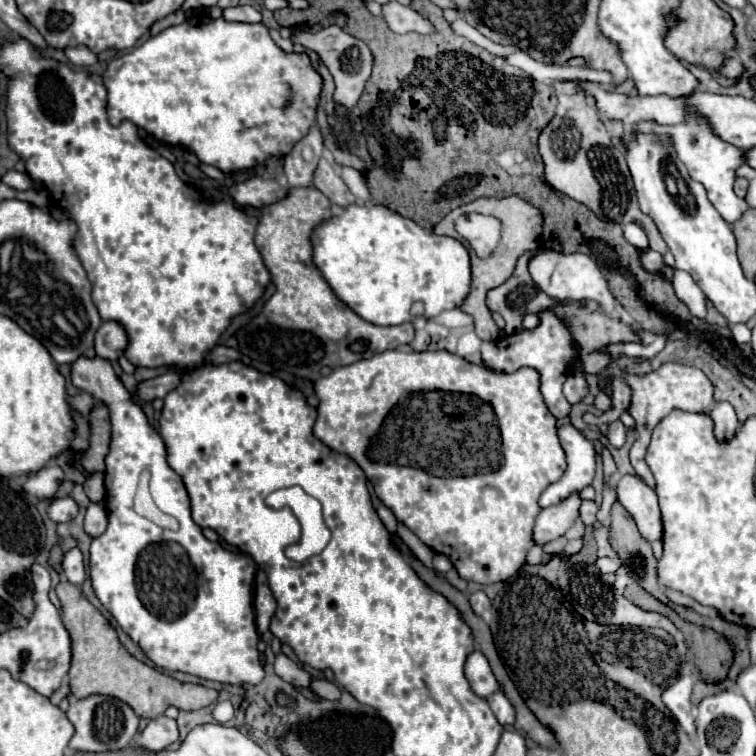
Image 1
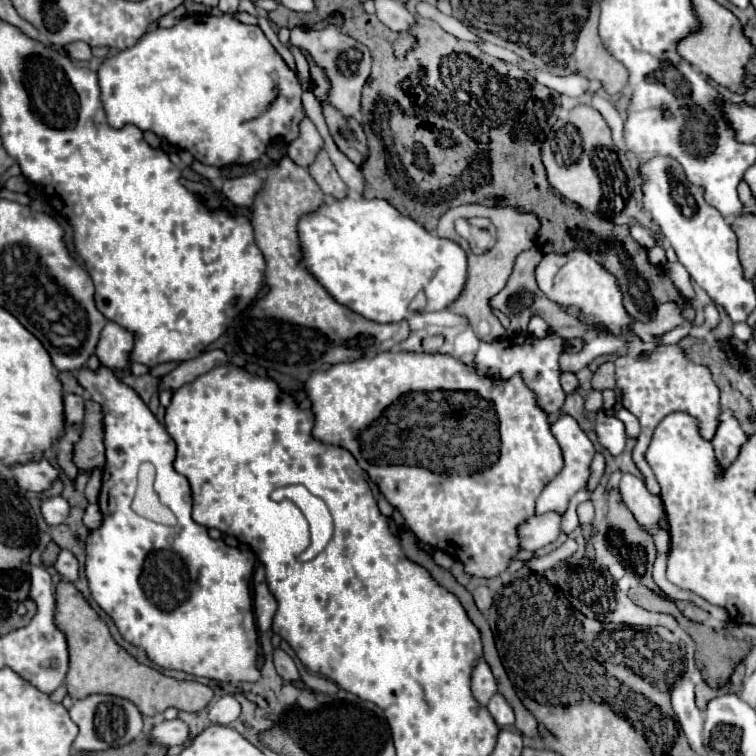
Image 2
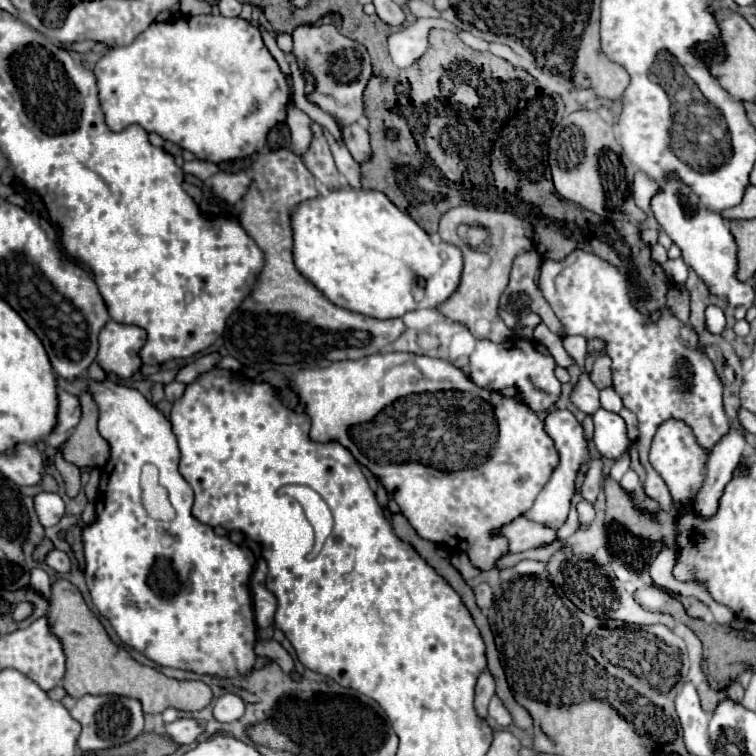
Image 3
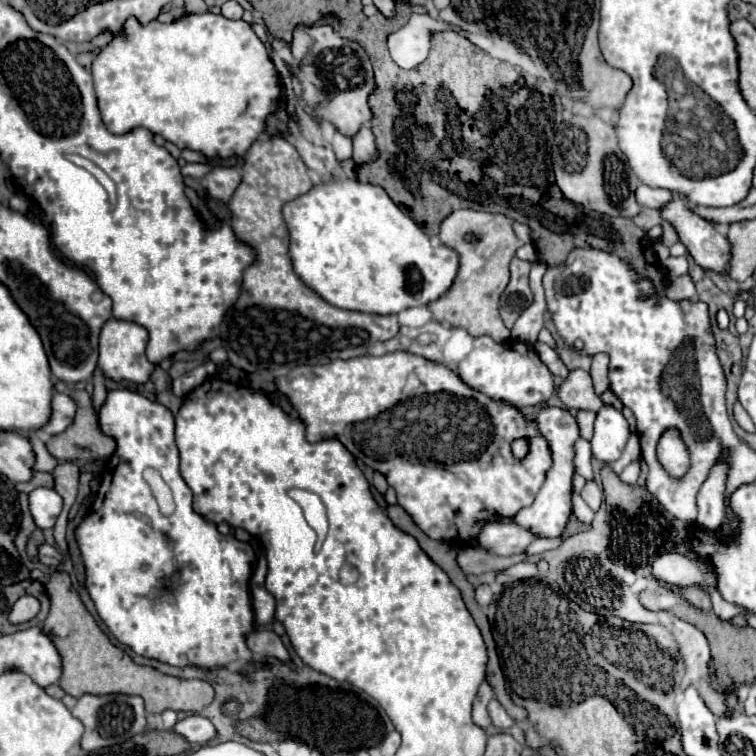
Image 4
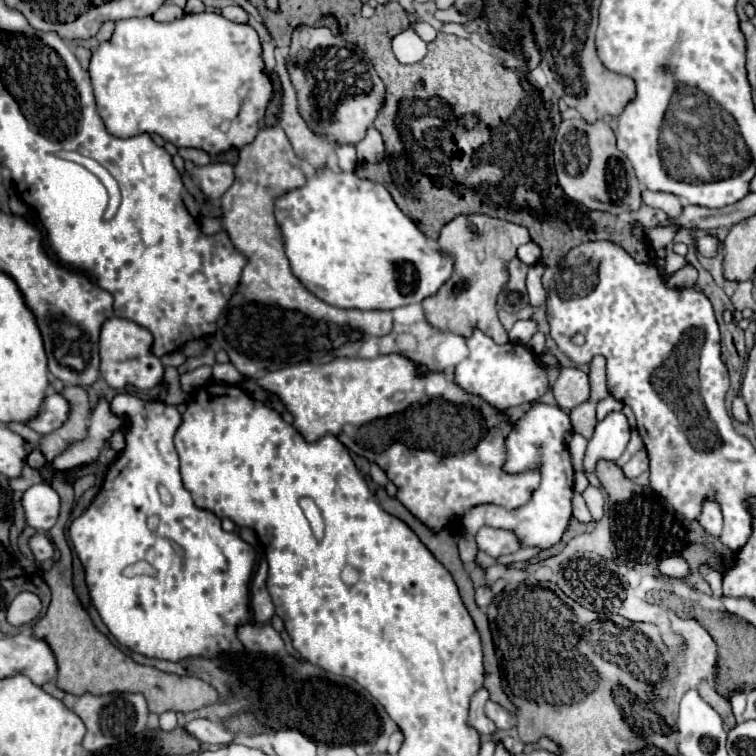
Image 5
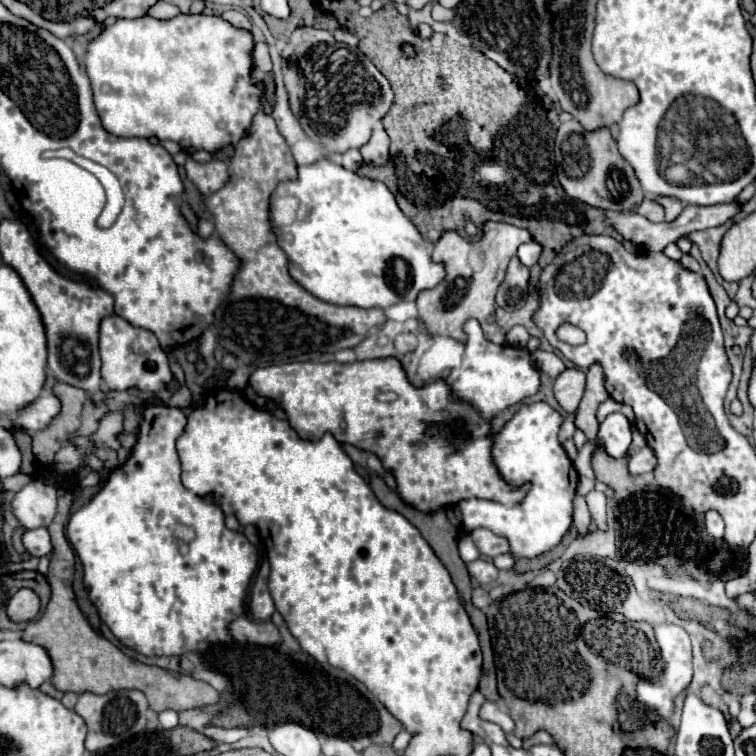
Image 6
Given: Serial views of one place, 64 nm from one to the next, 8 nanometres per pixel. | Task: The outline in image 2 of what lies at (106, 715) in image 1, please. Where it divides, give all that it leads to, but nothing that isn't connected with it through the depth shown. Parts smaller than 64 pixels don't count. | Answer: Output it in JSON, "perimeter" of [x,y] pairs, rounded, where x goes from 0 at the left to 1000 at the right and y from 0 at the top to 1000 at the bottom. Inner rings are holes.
{"perimeter":[[[122,918],[108,926],[101,926],[98,934],[93,937],[93,950],[103,958],[106,968],[98,979],[101,992],[143,992],[143,989],[156,989],[188,971],[188,944],[185,939],[164,923],[156,921],[135,921],[135,918]]]}

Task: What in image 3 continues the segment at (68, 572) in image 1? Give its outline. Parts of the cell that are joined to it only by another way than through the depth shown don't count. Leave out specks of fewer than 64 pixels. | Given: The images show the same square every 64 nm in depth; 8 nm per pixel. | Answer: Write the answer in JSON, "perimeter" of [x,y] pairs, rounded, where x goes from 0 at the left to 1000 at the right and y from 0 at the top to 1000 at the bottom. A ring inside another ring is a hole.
{"perimeter":[[[74,725],[61,733],[58,743],[61,743],[66,751],[71,751],[74,757],[79,757],[79,759],[87,759],[87,757],[93,754],[93,738],[90,738],[85,730],[74,728]]]}

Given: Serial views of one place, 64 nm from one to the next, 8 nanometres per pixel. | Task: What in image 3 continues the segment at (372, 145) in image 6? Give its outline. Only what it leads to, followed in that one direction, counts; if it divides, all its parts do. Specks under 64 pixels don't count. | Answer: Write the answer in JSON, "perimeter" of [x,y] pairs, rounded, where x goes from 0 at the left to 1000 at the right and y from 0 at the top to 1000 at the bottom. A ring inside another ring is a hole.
{"perimeter":[[[466,164],[460,169],[452,169],[455,177],[455,193],[463,198],[466,209],[479,217],[492,206],[492,196],[489,196],[489,177],[479,164]]]}

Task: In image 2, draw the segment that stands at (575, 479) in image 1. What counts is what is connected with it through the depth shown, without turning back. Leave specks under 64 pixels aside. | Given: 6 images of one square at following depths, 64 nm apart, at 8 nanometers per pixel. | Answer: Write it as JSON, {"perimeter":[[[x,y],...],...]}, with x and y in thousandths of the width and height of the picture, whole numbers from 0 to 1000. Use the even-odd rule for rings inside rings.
{"perimeter":[[[743,548],[735,558],[728,561],[728,569],[733,574],[733,579],[738,582],[743,601],[746,601],[746,616],[743,622],[735,627],[733,635],[725,638],[725,643],[717,648],[717,653],[709,661],[709,680],[722,680],[722,677],[735,677],[735,680],[746,680],[751,672],[751,661],[775,643],[778,632],[780,632],[780,611],[786,606],[786,590],[778,582],[778,577],[772,574],[772,569],[765,563],[765,558],[754,550],[754,548]]]}

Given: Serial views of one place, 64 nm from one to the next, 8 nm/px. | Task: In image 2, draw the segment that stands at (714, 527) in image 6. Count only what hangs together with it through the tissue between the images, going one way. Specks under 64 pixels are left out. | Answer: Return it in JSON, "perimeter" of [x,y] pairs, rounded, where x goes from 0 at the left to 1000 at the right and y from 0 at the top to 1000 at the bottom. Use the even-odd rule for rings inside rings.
{"perimeter":[[[955,542],[952,561],[950,561],[947,577],[942,582],[942,590],[947,598],[947,611],[955,622],[960,622],[974,608],[984,582],[987,582],[987,574],[981,571],[971,548],[966,542]]]}

